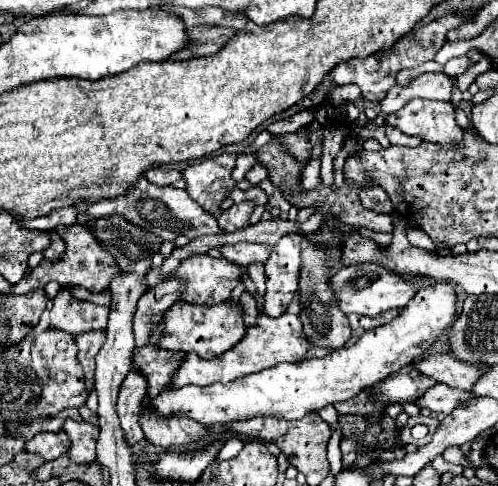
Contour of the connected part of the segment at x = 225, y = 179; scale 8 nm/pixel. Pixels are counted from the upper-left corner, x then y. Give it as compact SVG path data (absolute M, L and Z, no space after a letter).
M222 153L188 165L184 169L184 181L190 197L206 211L220 207L230 191L236 189L236 181L232 179L234 163L234 153Z

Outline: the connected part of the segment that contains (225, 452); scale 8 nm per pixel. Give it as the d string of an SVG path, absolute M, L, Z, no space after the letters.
M232 437L223 445L215 461L220 462L222 460L228 460L235 457L242 450L242 445L244 446L238 437Z

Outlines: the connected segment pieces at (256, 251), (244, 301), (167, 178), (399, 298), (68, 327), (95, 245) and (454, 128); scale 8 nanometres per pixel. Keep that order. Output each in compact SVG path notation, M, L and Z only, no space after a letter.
M236 243L236 245L224 245L222 255L242 267L248 267L254 261L266 263L266 257L270 255L270 247L258 245L258 243Z
M244 291L239 301L244 309L244 322L247 326L254 325L259 315L255 298L248 291Z
M152 167L148 173L146 173L146 179L154 185L172 185L174 181L182 179L182 173L172 169L172 167Z
M358 263L350 267L342 267L334 273L334 293L338 295L338 305L344 313L360 313L368 317L376 317L388 309L402 309L414 295L416 295L416 285L410 281L402 279L396 271L390 271L382 265L374 263Z
M60 289L50 309L50 329L66 331L72 335L92 329L104 329L108 321L108 311L108 307L76 299L70 289Z
M58 225L56 233L66 241L68 249L66 249L66 257L62 257L62 261L54 263L54 261L42 261L30 277L22 279L18 285L12 285L12 293L22 295L28 293L36 287L44 287L48 281L56 281L62 287L74 287L74 285L82 285L92 293L100 293L104 289L108 289L110 281L114 279L114 275L120 273L120 267L116 263L116 259L106 251L106 247L94 237L94 233L90 231L88 225Z
M414 99L398 113L388 115L386 125L442 147L462 143L464 139L464 129L456 123L456 109L450 101Z

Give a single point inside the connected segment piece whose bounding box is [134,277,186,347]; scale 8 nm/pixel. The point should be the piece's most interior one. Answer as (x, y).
(160, 298)

